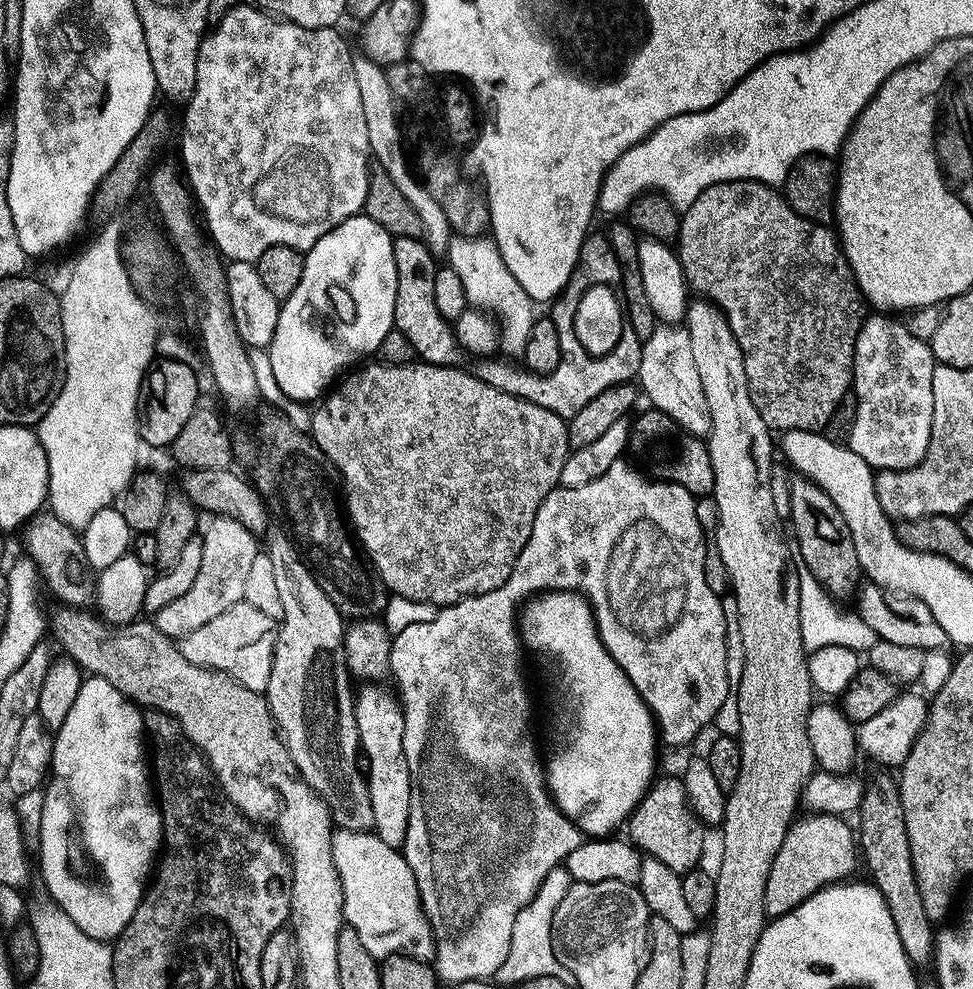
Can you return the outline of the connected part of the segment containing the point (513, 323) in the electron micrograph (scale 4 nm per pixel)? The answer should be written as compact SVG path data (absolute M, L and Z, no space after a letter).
M453 235L448 241L446 253L446 264L462 278L462 286L466 289L466 298L469 305L475 306L489 314L498 321L500 325L500 346L499 351L508 358L520 358L524 355L526 338L530 334L530 326L534 319L534 302L518 286L518 278L510 274L506 262L500 253L500 247L496 241L483 236L462 236Z

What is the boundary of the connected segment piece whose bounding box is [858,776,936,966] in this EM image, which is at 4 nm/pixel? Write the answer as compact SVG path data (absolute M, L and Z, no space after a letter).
M876 776L872 780L872 788L865 791L864 798L858 809L860 828L858 824L858 850L868 866L871 881L883 896L890 914L894 918L894 926L898 930L898 938L902 938L902 950L906 950L913 965L931 965L936 951L936 937L933 921L928 919L926 910L922 906L922 894L918 894L918 882L914 878L914 862L910 858L910 838L906 838L906 818L902 814L902 798L900 785L888 776Z

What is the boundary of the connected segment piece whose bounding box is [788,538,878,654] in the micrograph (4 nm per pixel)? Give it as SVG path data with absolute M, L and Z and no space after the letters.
M795 538L789 539L788 549L793 567L796 569L796 576L799 578L799 629L802 630L805 651L813 652L821 649L822 646L840 645L854 649L858 654L866 654L877 642L878 638L874 634L874 630L866 625L859 613L852 611L846 615L838 610L835 599L814 578L802 560L801 550Z

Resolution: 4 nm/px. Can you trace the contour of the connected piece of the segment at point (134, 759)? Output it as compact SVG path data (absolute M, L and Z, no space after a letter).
M89 675L81 683L78 698L74 698L74 706L70 706L70 714L66 714L66 722L55 733L52 746L52 767L46 780L44 791L44 809L42 818L38 822L40 828L40 872L44 875L43 887L49 896L56 901L56 905L63 910L72 921L77 924L90 938L105 942L115 941L120 931L134 918L134 910L138 910L144 898L146 885L150 880L150 873L154 868L154 861L162 848L164 839L164 823L160 817L157 801L154 799L154 788L150 783L150 772L146 767L146 733L144 717L141 709L122 693L100 676Z

